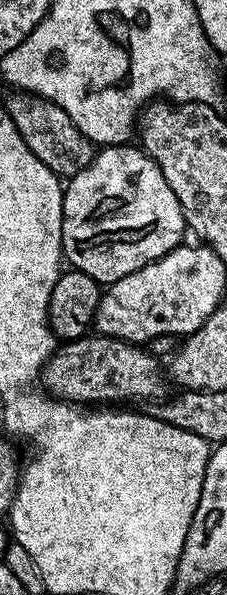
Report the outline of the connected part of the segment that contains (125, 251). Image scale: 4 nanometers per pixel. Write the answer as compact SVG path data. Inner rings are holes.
M111 142L106 146L100 147L96 151L93 162L89 162L89 166L85 166L85 170L81 170L76 176L70 177L66 181L63 190L63 225L61 226L61 234L63 235L63 254L68 264L74 271L89 274L89 278L93 278L100 284L106 286L117 282L121 278L125 278L125 274L133 274L137 270L141 270L146 264L152 264L154 260L161 259L165 254L169 254L174 248L178 248L184 243L185 225L183 223L183 211L181 210L181 202L177 202L177 194L173 194L173 186L169 186L169 182L165 182L165 174L161 174L161 170L157 166L157 162L153 162L153 158L149 158L142 147L134 146L127 142Z

